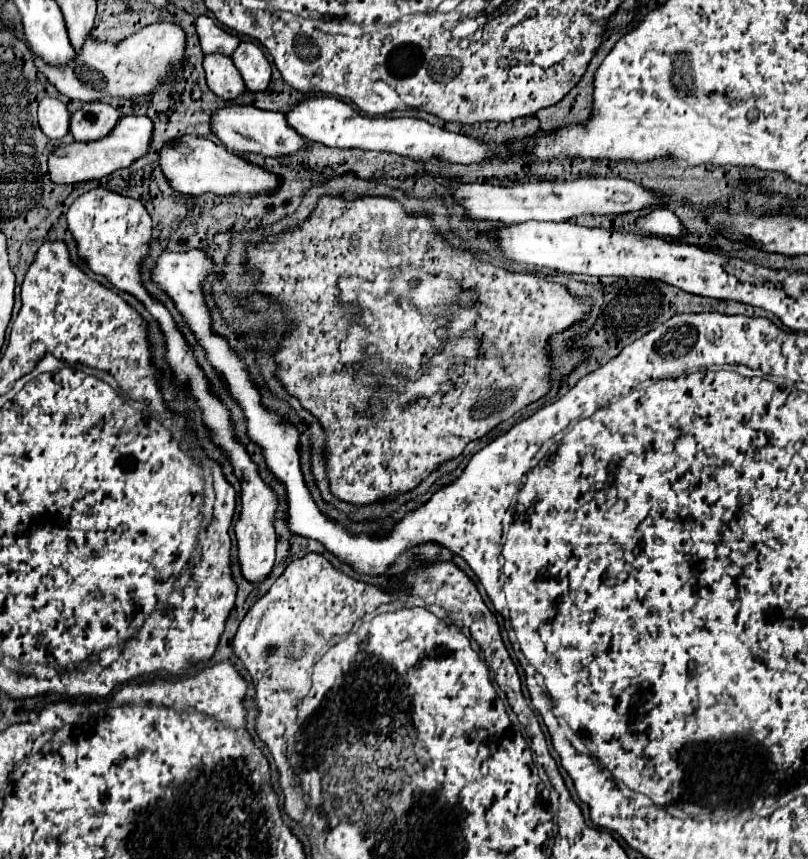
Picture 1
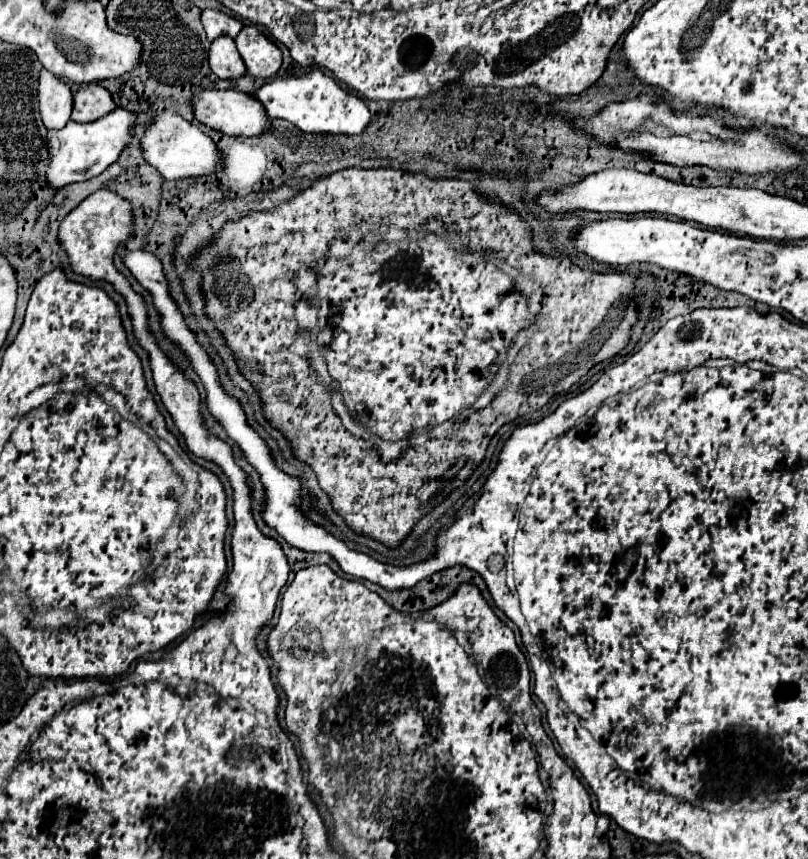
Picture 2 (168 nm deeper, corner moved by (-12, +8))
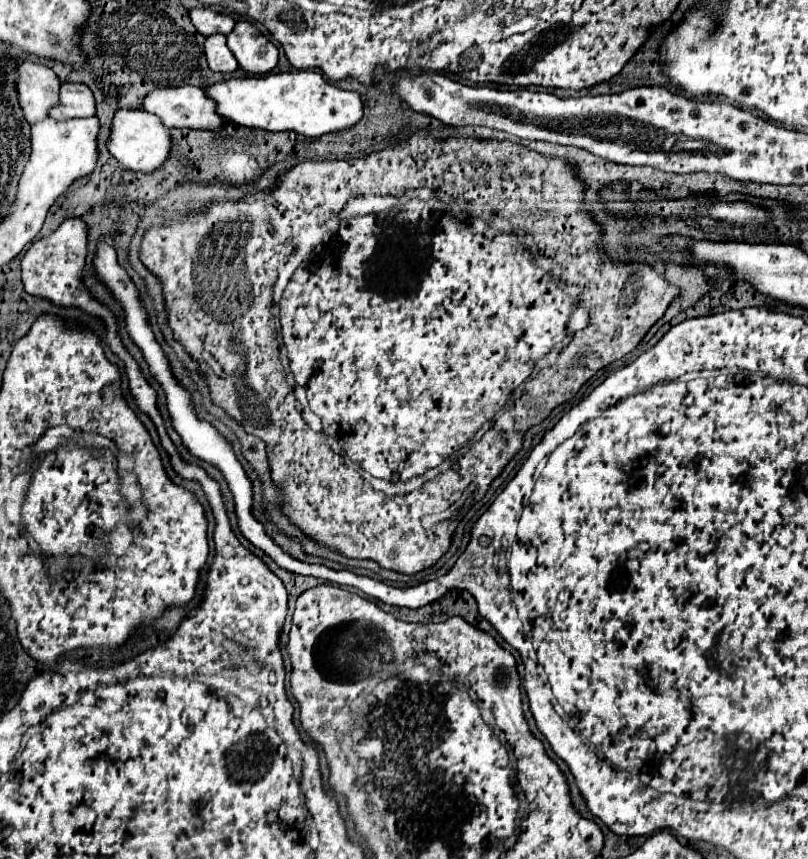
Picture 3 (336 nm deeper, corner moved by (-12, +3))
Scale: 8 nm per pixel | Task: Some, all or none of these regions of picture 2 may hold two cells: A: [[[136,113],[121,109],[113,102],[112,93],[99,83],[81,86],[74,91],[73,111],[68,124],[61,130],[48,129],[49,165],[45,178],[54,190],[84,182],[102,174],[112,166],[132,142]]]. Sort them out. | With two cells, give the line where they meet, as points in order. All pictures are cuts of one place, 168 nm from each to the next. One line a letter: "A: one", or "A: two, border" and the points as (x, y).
A: two, border (116, 106), (107, 114), (92, 121), (79, 122), (70, 119)

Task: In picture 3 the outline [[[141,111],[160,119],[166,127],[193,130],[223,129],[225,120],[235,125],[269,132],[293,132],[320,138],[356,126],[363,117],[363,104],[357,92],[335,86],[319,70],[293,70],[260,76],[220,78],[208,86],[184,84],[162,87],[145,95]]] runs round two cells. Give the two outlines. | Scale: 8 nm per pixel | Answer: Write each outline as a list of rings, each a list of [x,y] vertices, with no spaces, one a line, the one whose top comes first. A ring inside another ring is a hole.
[[[293,70],[277,72],[260,76],[220,78],[208,86],[203,86],[204,94],[214,101],[215,110],[220,117],[235,125],[256,128],[269,132],[293,132],[308,138],[320,138],[324,134],[332,134],[356,126],[363,117],[363,104],[357,92],[335,86],[325,78],[319,70]]]
[[[184,84],[179,87],[162,87],[145,95],[141,111],[150,113],[160,119],[166,127],[193,130],[210,130],[216,132],[223,129],[225,120],[215,110],[216,104],[204,94],[201,86]]]

